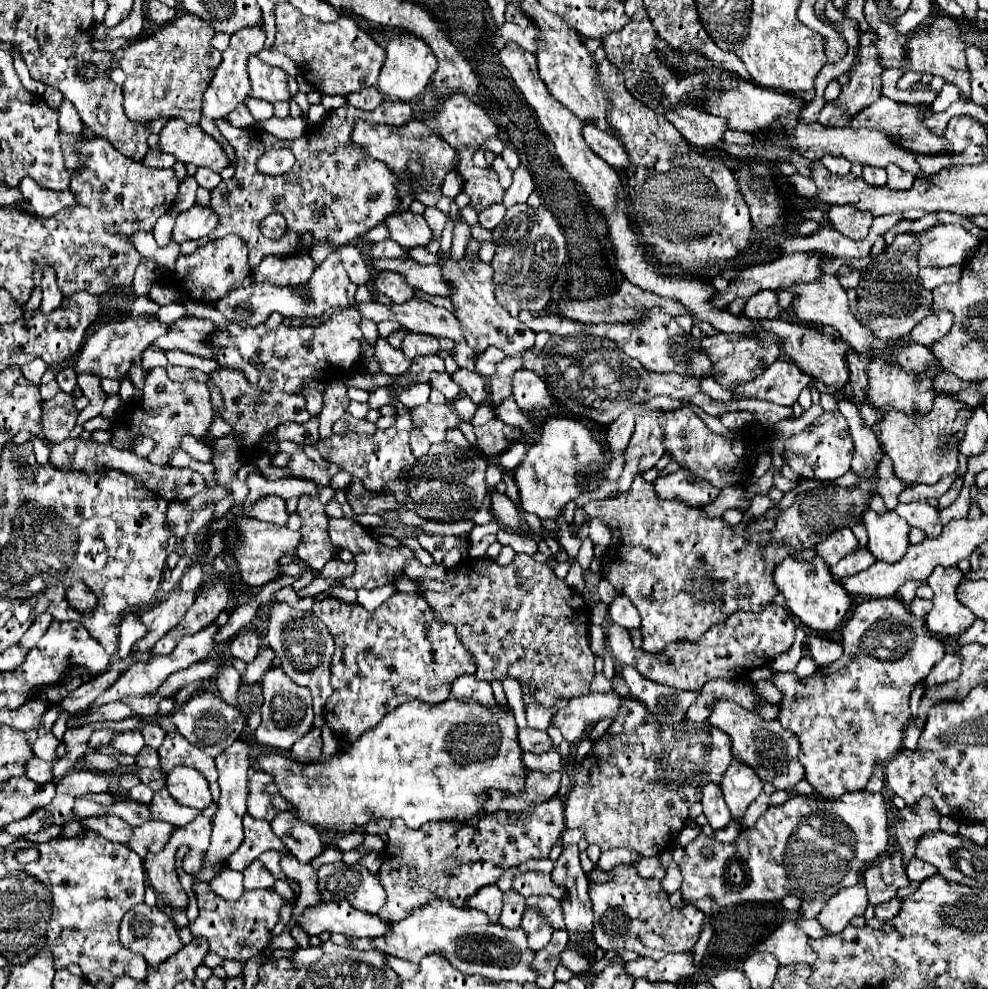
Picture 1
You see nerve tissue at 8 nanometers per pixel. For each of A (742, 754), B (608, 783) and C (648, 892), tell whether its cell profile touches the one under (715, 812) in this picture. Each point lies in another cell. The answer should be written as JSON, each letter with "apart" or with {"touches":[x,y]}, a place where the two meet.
{"A":"apart","B":{"touches":[705,785]},"C":"apart"}

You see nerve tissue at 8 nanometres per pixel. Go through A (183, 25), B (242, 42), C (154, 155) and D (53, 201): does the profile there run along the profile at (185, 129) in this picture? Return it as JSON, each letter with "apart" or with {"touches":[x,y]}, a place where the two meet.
{"A":{"touches":[184,120]},"B":{"touches":[220,145]},"C":{"touches":[168,153]},"D":"apart"}

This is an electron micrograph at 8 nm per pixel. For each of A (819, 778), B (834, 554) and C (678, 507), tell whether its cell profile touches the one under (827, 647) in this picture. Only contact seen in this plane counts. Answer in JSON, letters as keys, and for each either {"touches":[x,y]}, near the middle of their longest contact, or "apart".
{"A":{"touches":[835,659]},"B":"apart","C":"apart"}

